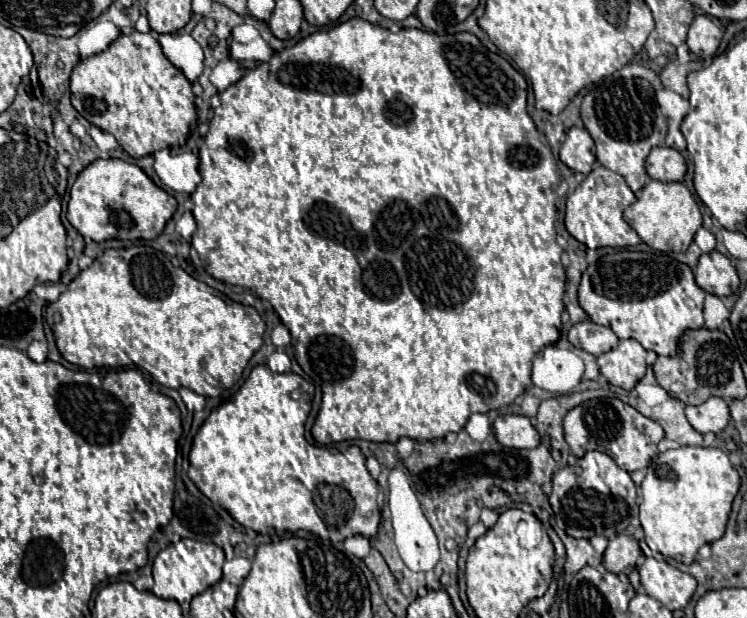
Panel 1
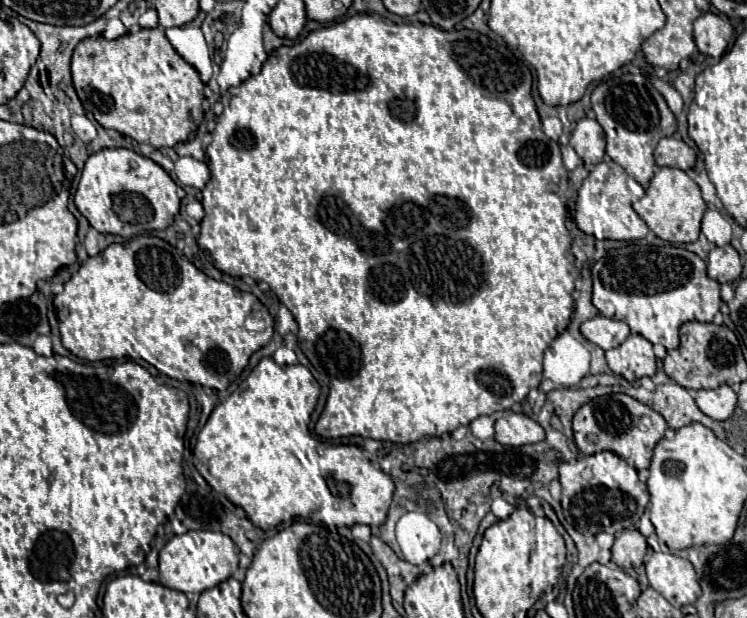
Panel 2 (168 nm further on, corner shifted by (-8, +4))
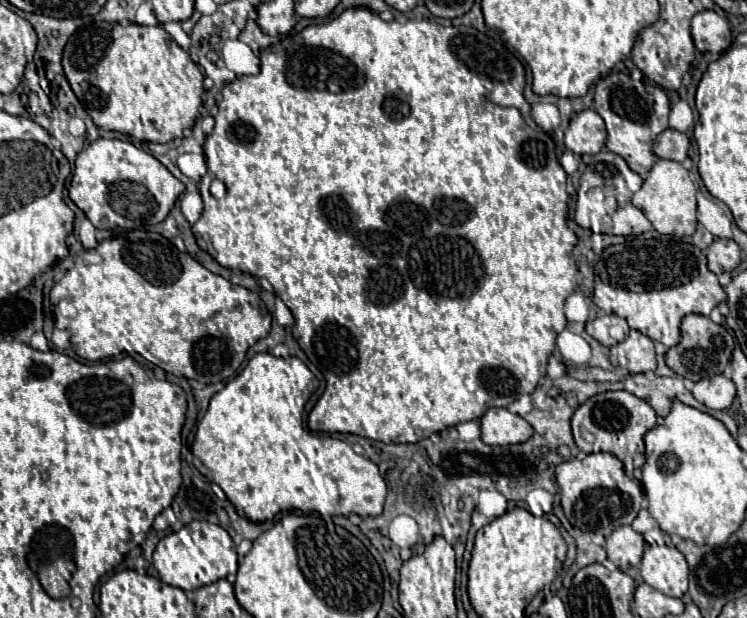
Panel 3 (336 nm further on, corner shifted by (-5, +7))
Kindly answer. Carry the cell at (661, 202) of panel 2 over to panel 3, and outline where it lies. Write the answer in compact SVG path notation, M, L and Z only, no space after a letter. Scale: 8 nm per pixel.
M657 159L657 163L651 167L643 187L633 195L633 205L645 213L645 217L651 221L651 225L661 235L687 237L687 235L695 233L695 227L697 227L697 187L689 179L687 169L677 161Z

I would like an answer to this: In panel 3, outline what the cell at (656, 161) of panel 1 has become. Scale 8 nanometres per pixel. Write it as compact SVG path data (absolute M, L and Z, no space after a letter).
M665 129L655 145L653 145L653 153L661 159L671 159L671 161L683 161L689 153L689 139L685 133L679 133L675 129Z

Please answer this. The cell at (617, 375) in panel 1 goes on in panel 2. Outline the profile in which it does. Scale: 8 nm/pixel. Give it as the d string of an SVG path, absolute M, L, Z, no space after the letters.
M630 334L618 348L608 350L606 360L614 374L620 374L629 382L656 374L656 356L652 344L640 334Z

